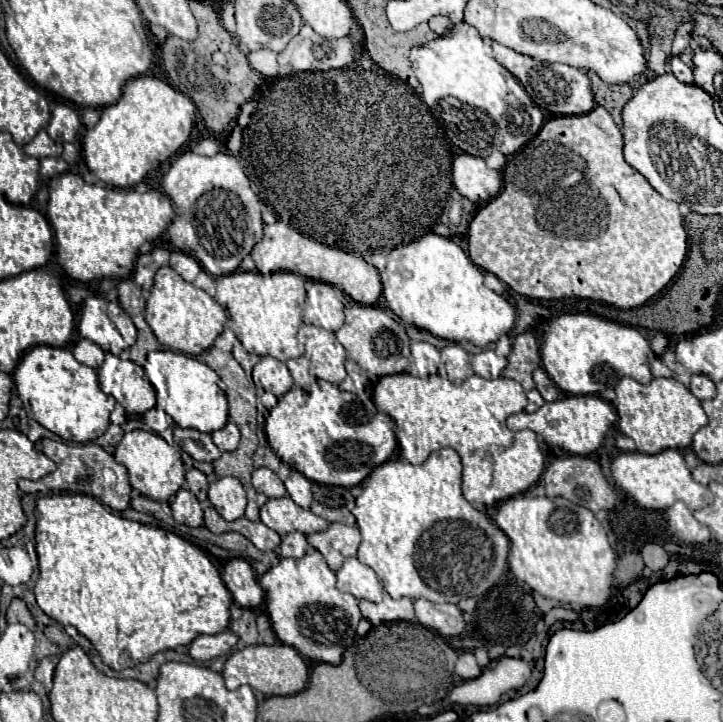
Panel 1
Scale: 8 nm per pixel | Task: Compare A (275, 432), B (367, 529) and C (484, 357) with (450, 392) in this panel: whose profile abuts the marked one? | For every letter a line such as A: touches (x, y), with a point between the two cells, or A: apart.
A: touches (394, 424)
B: touches (461, 474)
C: touches (496, 377)

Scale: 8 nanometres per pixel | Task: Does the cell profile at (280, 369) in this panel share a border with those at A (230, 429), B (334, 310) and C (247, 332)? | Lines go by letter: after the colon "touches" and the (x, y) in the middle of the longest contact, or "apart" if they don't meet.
A: apart
B: apart
C: touches (274, 357)

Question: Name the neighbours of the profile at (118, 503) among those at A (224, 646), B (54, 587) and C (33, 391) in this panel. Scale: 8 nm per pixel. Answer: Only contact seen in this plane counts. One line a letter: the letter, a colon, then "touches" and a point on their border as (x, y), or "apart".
A: apart
B: touches (87, 495)
C: touches (77, 442)

